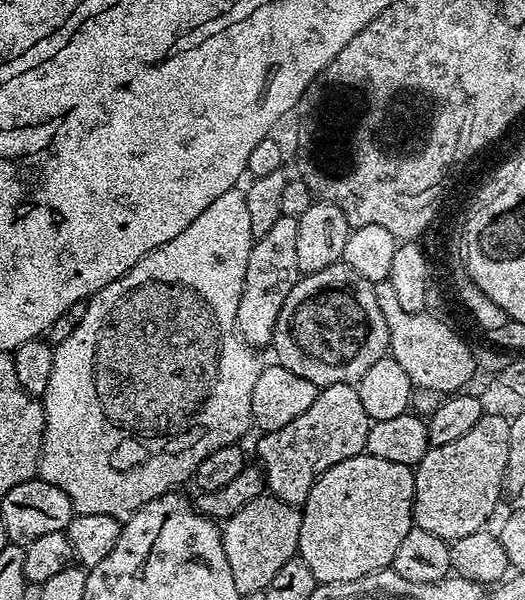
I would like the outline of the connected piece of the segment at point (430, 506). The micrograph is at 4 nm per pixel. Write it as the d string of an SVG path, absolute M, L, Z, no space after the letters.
M485 414L462 438L446 442L446 446L429 447L414 468L416 497L412 518L415 527L430 530L430 534L438 534L438 538L449 542L481 531L500 500L500 492L505 491L509 442L509 417Z

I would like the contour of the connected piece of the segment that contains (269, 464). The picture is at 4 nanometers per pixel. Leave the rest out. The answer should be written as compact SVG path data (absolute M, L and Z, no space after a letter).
M335 384L319 389L313 404L303 414L298 414L294 422L282 426L282 430L265 432L259 437L261 440L256 444L256 452L260 455L259 463L262 465L267 491L287 504L303 505L310 490L316 485L316 479L323 472L330 470L338 462L346 462L346 458L354 458L364 452L369 427L370 421L356 384Z

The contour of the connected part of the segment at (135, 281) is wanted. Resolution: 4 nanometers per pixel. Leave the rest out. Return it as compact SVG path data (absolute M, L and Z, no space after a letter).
M237 186L226 190L219 198L214 198L178 238L170 238L153 252L148 252L122 278L110 282L102 291L87 301L88 309L84 317L76 324L76 329L54 348L54 370L50 370L50 386L46 386L42 397L44 405L44 446L40 454L39 479L50 482L62 490L66 490L72 499L73 513L106 514L117 518L127 517L137 512L146 502L158 498L162 494L173 491L184 479L191 477L196 471L198 462L206 458L214 450L227 444L237 443L250 429L252 411L250 398L254 390L254 382L258 382L258 374L262 367L257 349L246 343L240 336L238 322L238 306L242 302L242 286L246 282L246 262L250 258L254 239L251 234L250 215L244 201L245 189Z

